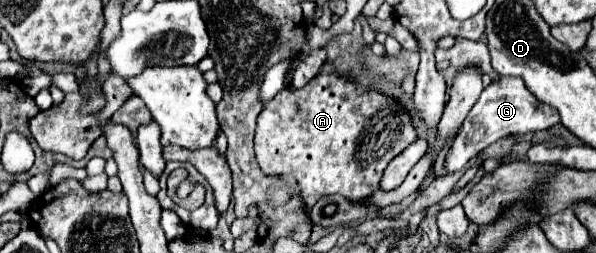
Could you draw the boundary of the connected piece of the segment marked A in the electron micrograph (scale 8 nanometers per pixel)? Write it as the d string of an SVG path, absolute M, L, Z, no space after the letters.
M319 74L303 88L287 88L275 96L271 106L265 106L257 116L255 158L259 168L271 176L295 176L305 212L311 212L321 196L341 194L349 200L371 196L379 188L379 178L385 166L405 146L415 142L417 134L411 128L407 112L389 96L363 92L341 74Z

